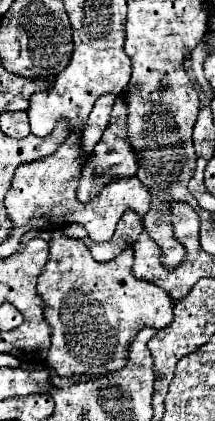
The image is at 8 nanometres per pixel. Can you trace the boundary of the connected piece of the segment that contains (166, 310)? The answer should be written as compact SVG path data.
M61 229L53 231L51 257L37 281L37 293L45 301L45 319L51 327L47 365L59 377L99 377L125 367L129 345L143 327L163 329L173 317L169 293L133 277L133 249L125 249L109 263L93 261L83 241L69 239Z

